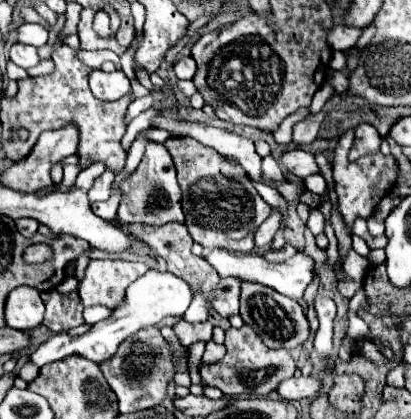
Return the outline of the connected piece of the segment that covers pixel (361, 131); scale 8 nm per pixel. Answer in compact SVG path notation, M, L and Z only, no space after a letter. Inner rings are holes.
M359 123L355 127L355 143L349 151L349 159L355 161L357 157L363 157L365 153L371 153L373 149L379 149L379 133L369 123Z

